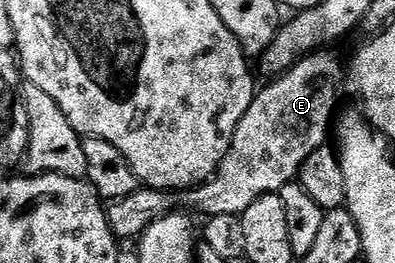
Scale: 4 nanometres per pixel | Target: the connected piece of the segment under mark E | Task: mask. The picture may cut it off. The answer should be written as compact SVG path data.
M316 52L299 59L294 66L278 75L267 87L260 89L256 93L253 104L241 116L241 124L237 124L237 132L233 132L233 144L229 152L225 152L225 160L221 160L219 171L209 182L203 183L198 188L192 188L186 192L164 192L161 190L149 190L140 188L125 196L121 200L110 203L106 207L107 223L111 226L116 239L123 238L138 239L151 224L161 220L167 215L174 215L176 211L194 212L193 210L204 210L207 218L213 216L242 216L245 208L253 204L266 194L278 194L279 189L285 184L296 181L299 176L299 169L303 166L303 161L317 148L321 148L329 138L329 127L333 122L333 115L336 113L335 101L339 94L335 89L339 86L339 81L344 81L345 66L339 63L339 58L329 52Z

